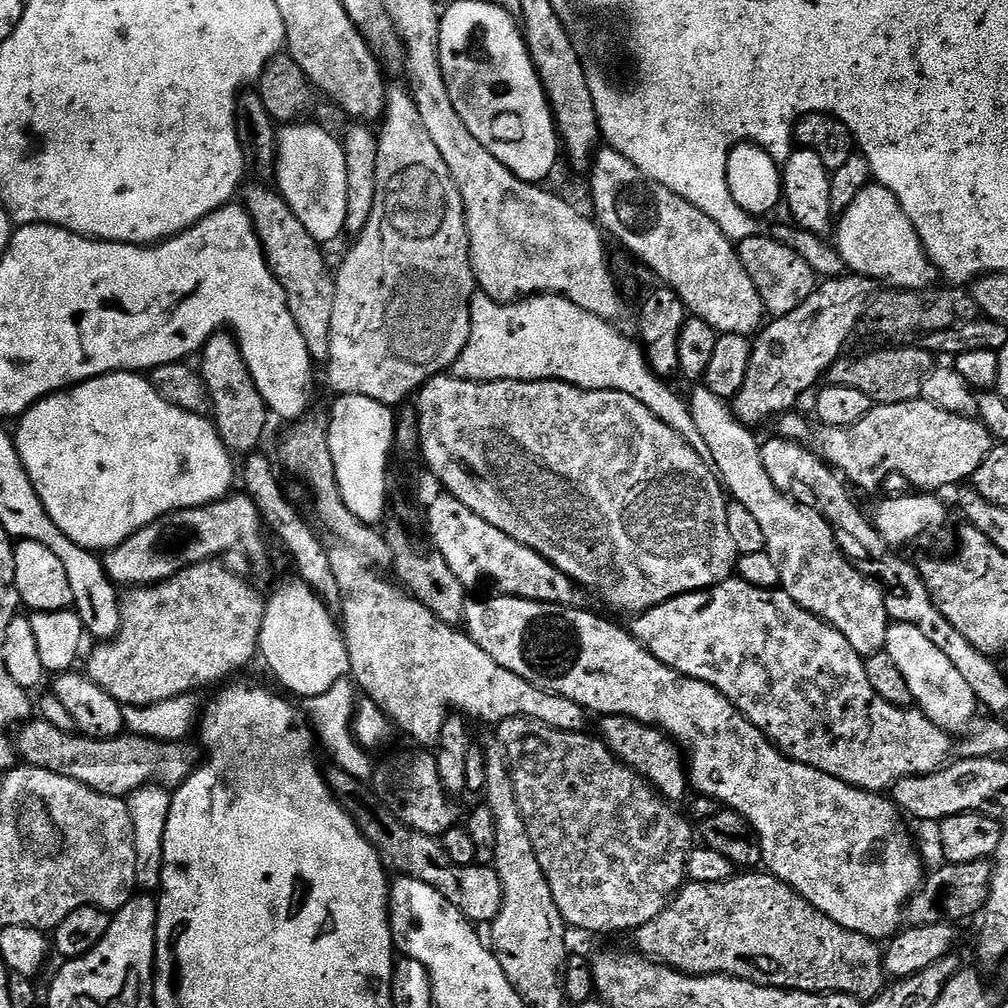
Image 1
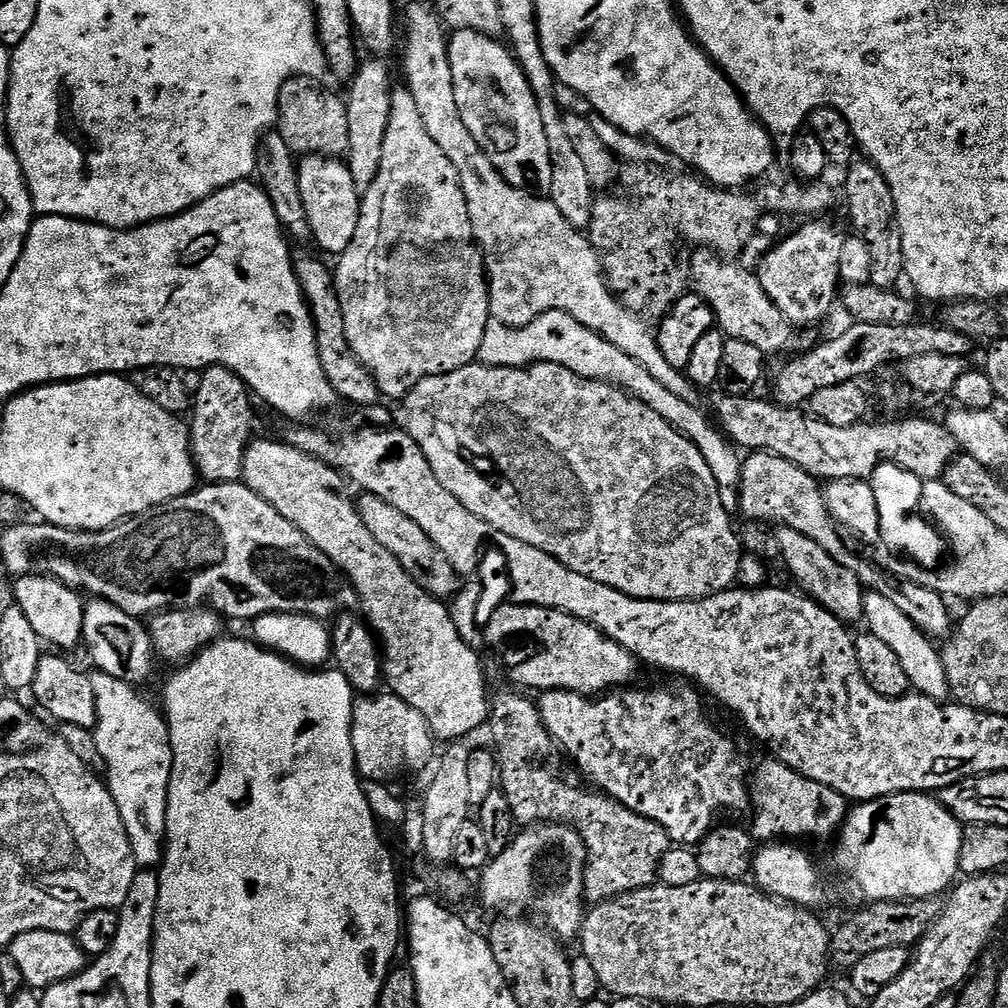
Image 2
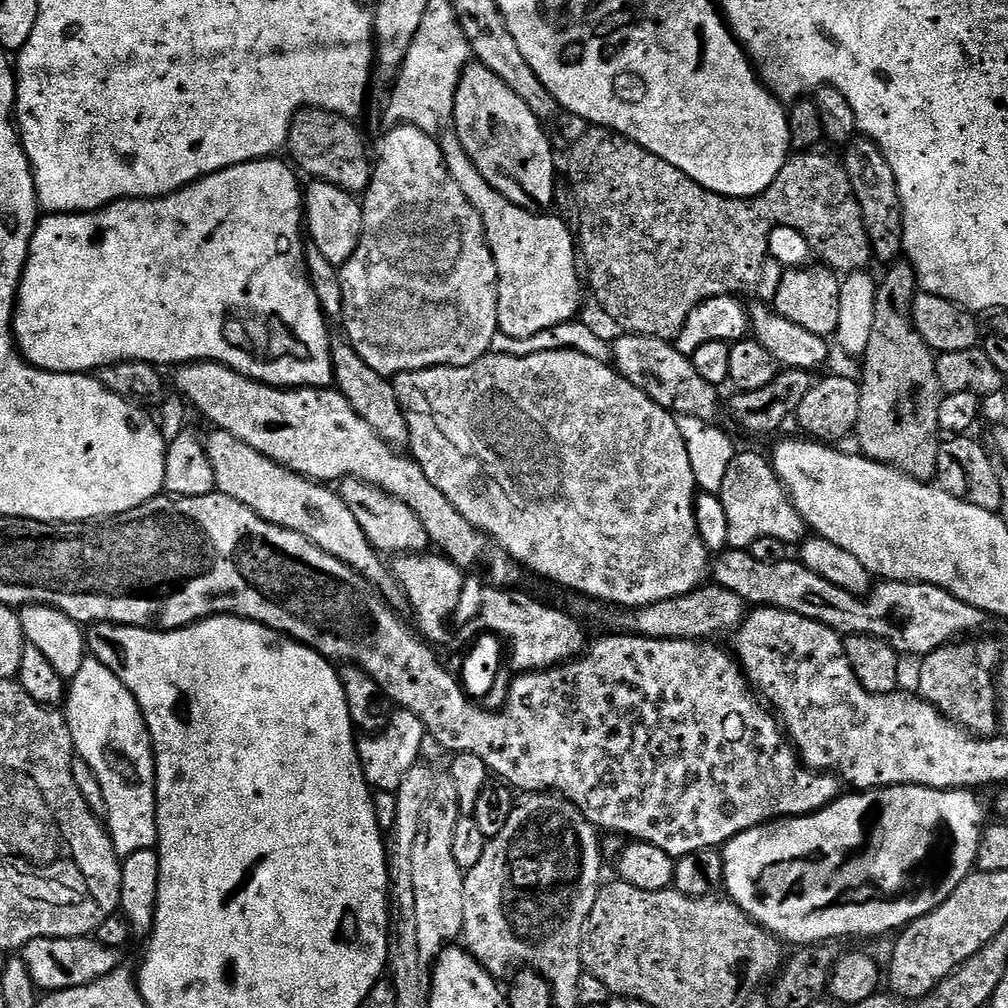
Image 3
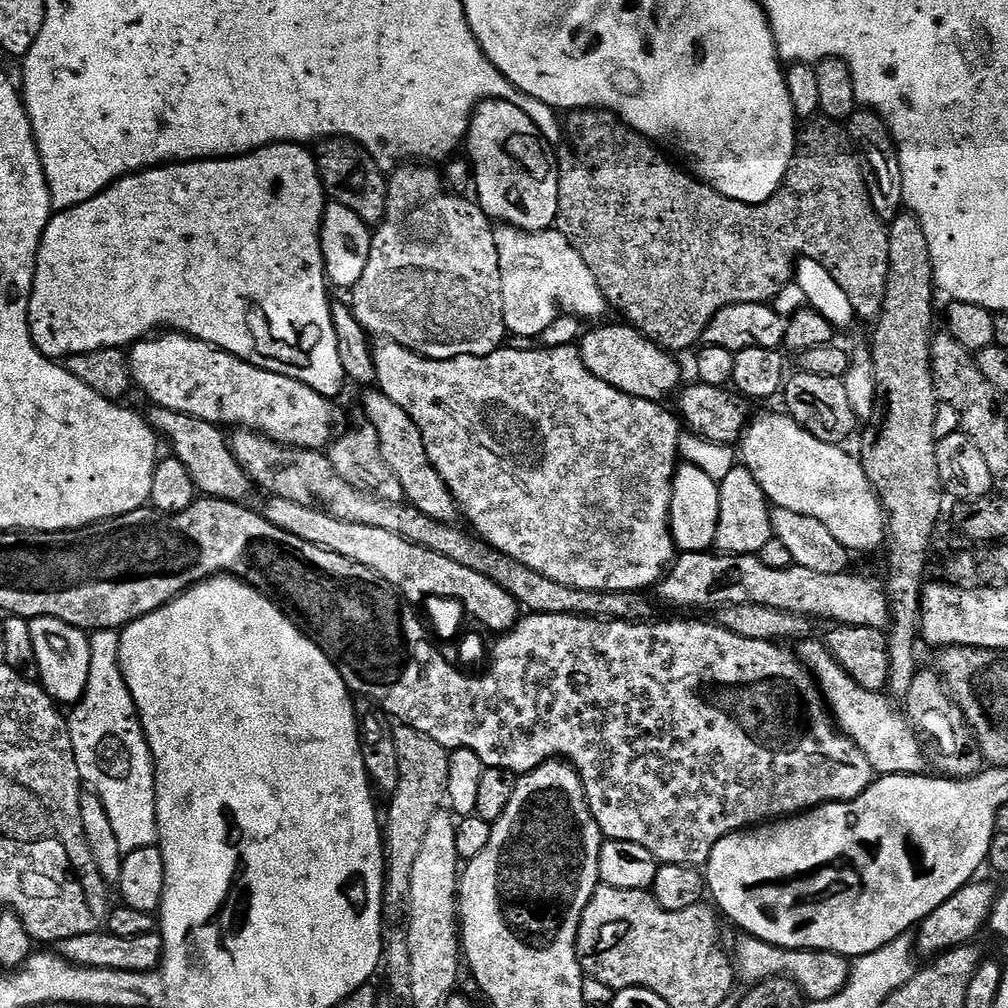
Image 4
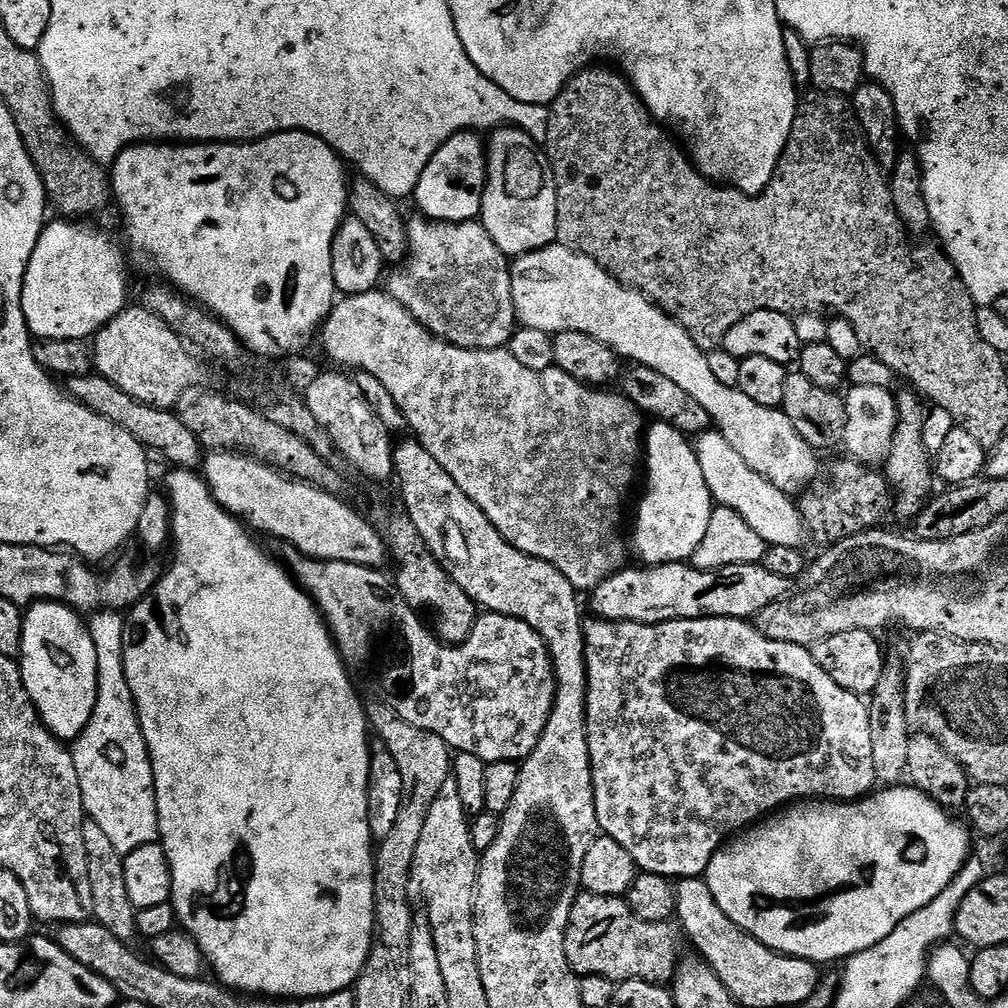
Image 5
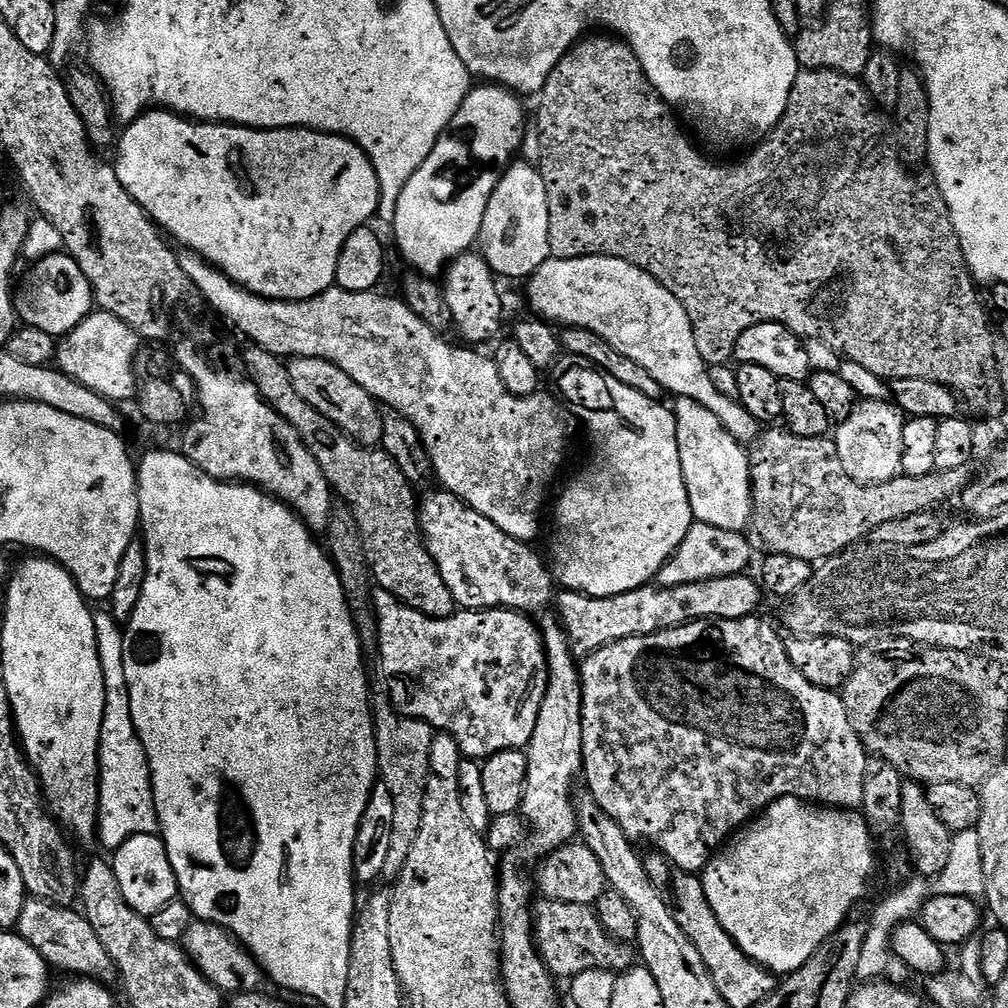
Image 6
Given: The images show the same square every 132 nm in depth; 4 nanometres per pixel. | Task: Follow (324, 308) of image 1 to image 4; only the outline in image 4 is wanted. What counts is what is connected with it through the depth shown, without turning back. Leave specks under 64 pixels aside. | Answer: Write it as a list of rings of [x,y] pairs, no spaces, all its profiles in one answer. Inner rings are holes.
[[[379,390],[365,392],[368,393],[364,396],[363,419],[374,426],[378,434],[382,458],[386,458],[386,466],[394,470],[394,478],[402,482],[404,500],[413,508],[422,510],[422,514],[438,522],[453,523],[457,519],[455,516],[458,516],[458,505],[446,482],[430,462],[426,454],[426,442],[422,438],[422,430],[418,430],[414,418],[410,418],[410,414],[406,414],[406,410],[398,406],[398,402],[390,402],[385,392]]]

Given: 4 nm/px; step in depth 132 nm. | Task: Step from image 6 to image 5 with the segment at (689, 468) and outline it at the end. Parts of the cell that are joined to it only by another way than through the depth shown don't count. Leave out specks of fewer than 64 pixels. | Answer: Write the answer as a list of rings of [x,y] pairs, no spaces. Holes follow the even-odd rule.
[[[715,430],[699,433],[694,447],[698,454],[698,462],[702,466],[702,474],[706,474],[706,486],[710,486],[710,494],[717,505],[730,508],[739,513],[764,540],[765,545],[790,546],[803,549],[806,525],[804,517],[795,499],[791,500],[785,489],[771,484],[762,474],[758,474],[746,462],[742,462],[742,454],[726,442],[726,438]]]

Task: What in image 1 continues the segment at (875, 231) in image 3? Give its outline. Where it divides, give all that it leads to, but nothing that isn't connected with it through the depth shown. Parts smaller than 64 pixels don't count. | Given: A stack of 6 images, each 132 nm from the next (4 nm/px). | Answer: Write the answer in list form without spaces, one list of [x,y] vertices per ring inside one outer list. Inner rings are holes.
[[[845,274],[839,278],[824,278],[817,283],[810,298],[806,298],[806,302],[798,306],[798,310],[790,310],[790,314],[769,319],[752,340],[748,377],[746,382],[742,382],[742,390],[730,404],[736,419],[742,424],[757,426],[756,424],[762,423],[763,420],[771,421],[777,414],[793,411],[797,407],[796,403],[808,391],[811,393],[827,377],[832,363],[840,359],[845,351],[844,343],[851,338],[852,331],[863,321],[868,304],[876,297],[877,291],[877,281],[867,276]]]

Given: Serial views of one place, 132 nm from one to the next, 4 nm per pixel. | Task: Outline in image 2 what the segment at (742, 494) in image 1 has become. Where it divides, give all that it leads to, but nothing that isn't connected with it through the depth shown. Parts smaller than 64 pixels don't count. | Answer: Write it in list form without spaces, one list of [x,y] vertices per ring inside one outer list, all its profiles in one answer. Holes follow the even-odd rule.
[[[781,527],[776,532],[776,537],[782,564],[788,567],[789,574],[801,584],[799,587],[811,599],[822,605],[827,612],[845,622],[859,621],[863,617],[866,589],[855,574],[843,568],[834,558],[830,558],[830,554],[826,554],[826,550],[822,550],[822,546],[818,546],[818,542],[798,534],[798,530]]]

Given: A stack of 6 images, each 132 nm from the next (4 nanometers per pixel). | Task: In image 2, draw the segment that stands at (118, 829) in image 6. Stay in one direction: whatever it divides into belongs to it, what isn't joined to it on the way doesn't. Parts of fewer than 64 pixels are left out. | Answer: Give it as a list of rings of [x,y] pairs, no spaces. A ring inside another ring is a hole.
[[[99,670],[91,673],[96,699],[96,726],[94,735],[102,765],[108,768],[106,783],[116,799],[122,826],[130,838],[137,865],[152,870],[164,859],[164,845],[168,835],[166,810],[168,787],[172,773],[172,747],[168,737],[168,721],[159,711],[144,704],[137,689],[124,680],[110,678]]]

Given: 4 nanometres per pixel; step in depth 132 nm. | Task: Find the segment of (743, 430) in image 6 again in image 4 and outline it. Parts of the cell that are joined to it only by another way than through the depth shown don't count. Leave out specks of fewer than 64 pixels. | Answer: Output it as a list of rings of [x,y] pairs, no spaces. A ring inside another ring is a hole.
[[[500,226],[494,231],[494,242],[498,246],[498,258],[500,259],[500,269],[502,270],[502,310],[504,311],[504,321],[511,335],[538,338],[542,334],[542,330],[546,330],[546,326],[550,326],[550,322],[554,322],[554,318],[558,318],[562,313],[566,316],[578,316],[581,318],[587,318],[589,316],[592,322],[599,321],[596,319],[603,314],[604,308],[606,309],[606,301],[602,290],[598,286],[594,274],[590,274],[590,266],[586,266],[586,262],[582,262],[578,250],[574,250],[570,246],[570,242],[561,232],[555,230],[549,230],[547,232],[523,232],[520,228]],[[787,414],[781,416],[764,416],[761,420],[753,419],[744,430],[738,445],[743,467],[754,474],[758,486],[768,495],[769,501],[777,508],[794,510],[794,514],[806,514],[806,518],[818,518],[838,542],[847,548],[849,553],[872,552],[875,548],[885,547],[886,517],[880,499],[872,489],[872,483],[866,478],[866,470],[859,459],[852,456],[839,444],[827,444],[814,434],[807,432],[800,423]]]

